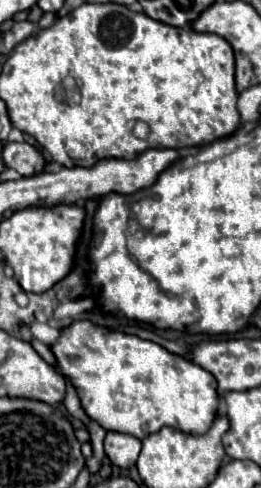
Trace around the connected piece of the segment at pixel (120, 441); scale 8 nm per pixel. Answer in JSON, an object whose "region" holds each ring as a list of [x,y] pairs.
{"region":[[[107,431],[105,435],[105,453],[117,467],[131,467],[137,461],[141,451],[141,441],[127,433]]]}

